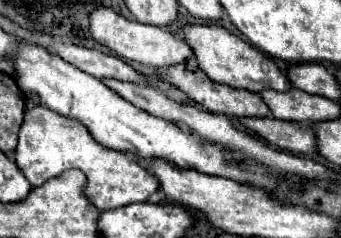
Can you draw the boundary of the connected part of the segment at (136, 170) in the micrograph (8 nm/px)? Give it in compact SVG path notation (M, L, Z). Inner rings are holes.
M42 105L28 111L28 117L20 127L16 165L36 187L68 169L80 169L86 175L84 193L98 207L98 211L146 201L154 191L158 191L156 177L150 175L134 157L100 145L82 123L56 115Z

